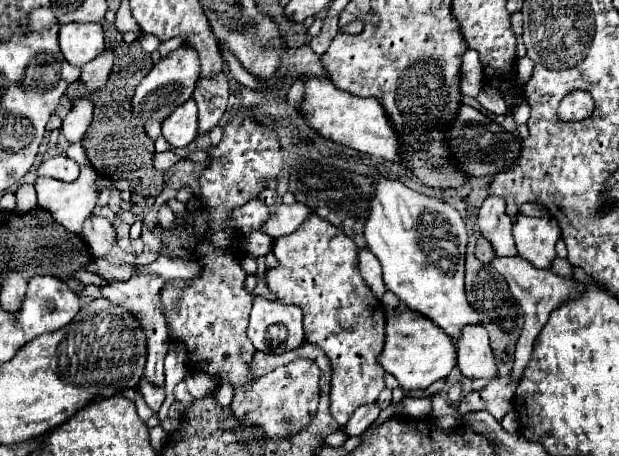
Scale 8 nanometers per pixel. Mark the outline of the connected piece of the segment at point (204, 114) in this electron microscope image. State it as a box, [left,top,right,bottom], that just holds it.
[193,74,229,132]

